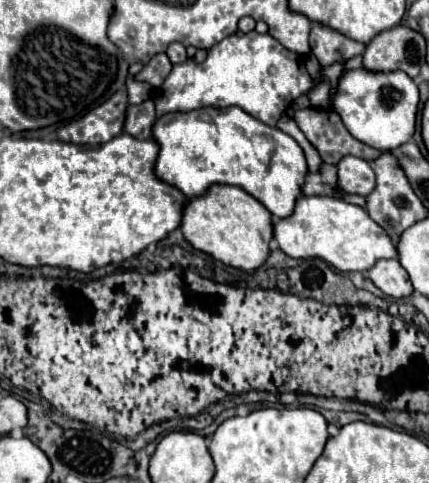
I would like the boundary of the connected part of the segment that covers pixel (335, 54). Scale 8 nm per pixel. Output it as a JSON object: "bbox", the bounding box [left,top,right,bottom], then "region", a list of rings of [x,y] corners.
{"bbox":[311,24,365,66],"region":[[[313,24],[311,28],[311,52],[317,56],[321,66],[331,66],[333,62],[347,62],[349,58],[363,54],[365,46],[361,42],[355,42],[341,32],[323,26]]]}

